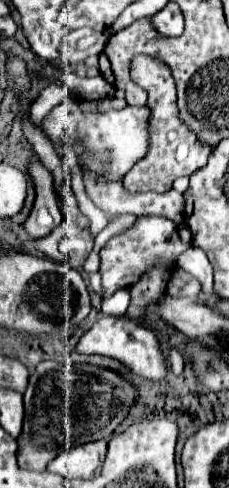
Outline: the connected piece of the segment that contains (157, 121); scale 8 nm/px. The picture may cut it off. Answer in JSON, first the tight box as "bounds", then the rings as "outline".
{"bounds":[123,55,211,193],"outline":[[[135,55],[130,66],[132,80],[148,93],[148,107],[151,107],[151,119],[149,119],[149,133],[151,133],[151,147],[149,155],[141,159],[141,163],[135,163],[133,171],[125,175],[123,187],[129,193],[165,193],[173,187],[173,181],[181,175],[191,175],[205,167],[211,147],[205,143],[197,143],[197,137],[177,119],[177,95],[175,95],[175,81],[171,75],[171,69],[165,67],[165,63],[151,55]]]}

